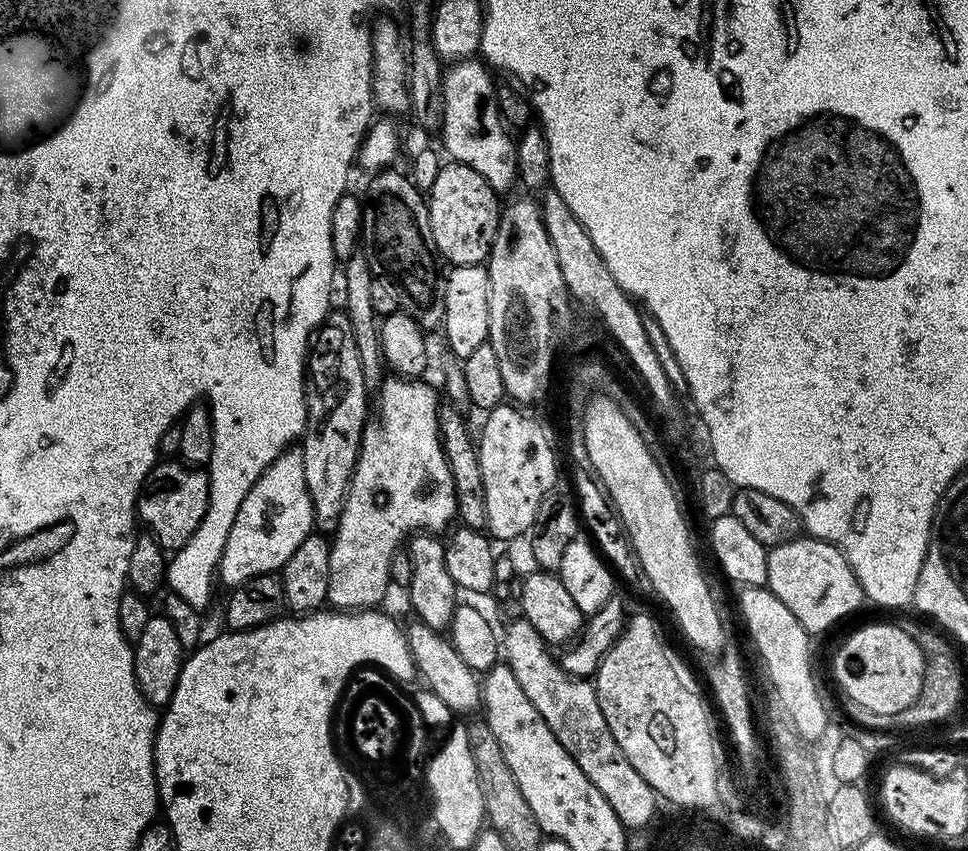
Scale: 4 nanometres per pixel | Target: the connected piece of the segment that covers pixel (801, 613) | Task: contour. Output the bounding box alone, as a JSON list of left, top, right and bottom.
[766,538,866,634]

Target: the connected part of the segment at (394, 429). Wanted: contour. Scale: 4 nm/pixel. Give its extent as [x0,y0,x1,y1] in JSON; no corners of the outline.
[327,378,457,609]

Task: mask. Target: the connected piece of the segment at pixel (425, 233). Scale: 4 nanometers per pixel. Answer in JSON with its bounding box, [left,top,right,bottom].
[362,170,438,304]

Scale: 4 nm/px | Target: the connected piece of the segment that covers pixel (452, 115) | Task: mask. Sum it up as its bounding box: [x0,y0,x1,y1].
[442,58,518,194]

